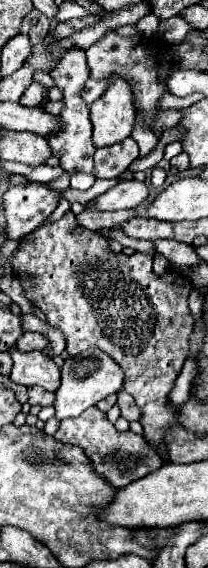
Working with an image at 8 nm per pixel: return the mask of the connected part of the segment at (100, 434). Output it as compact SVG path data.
M97 406L87 408L83 414L79 414L75 418L63 420L55 434L55 440L63 442L63 444L81 446L85 450L87 458L91 458L95 470L117 488L123 488L163 466L163 460L147 444L147 440L143 436L133 434L133 432L117 432L115 426L107 420L107 414L101 412Z

